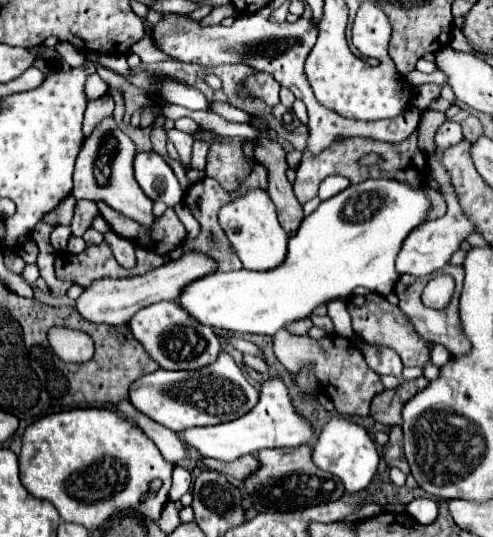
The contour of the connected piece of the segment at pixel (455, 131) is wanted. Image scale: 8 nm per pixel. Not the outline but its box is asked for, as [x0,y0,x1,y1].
[436,119,462,149]

